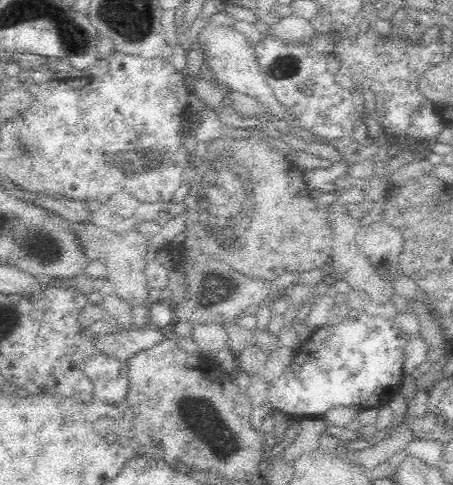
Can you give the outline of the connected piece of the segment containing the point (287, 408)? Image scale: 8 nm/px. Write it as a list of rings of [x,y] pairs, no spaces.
[[[346,314],[340,322],[326,322],[311,332],[295,349],[290,363],[271,382],[267,382],[268,402],[272,410],[282,411],[293,418],[301,419],[312,414],[324,414],[337,406],[351,406],[358,411],[378,408],[390,402],[401,390],[404,374],[404,350],[410,334],[388,316],[374,314]]]

